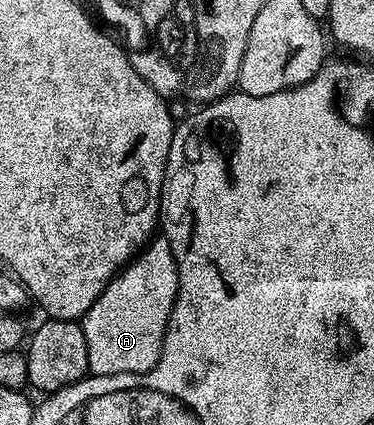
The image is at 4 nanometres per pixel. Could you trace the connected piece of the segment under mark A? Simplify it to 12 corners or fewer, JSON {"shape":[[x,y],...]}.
{"shape":[[152,239],[80,319],[89,374],[148,374],[179,272]]}

